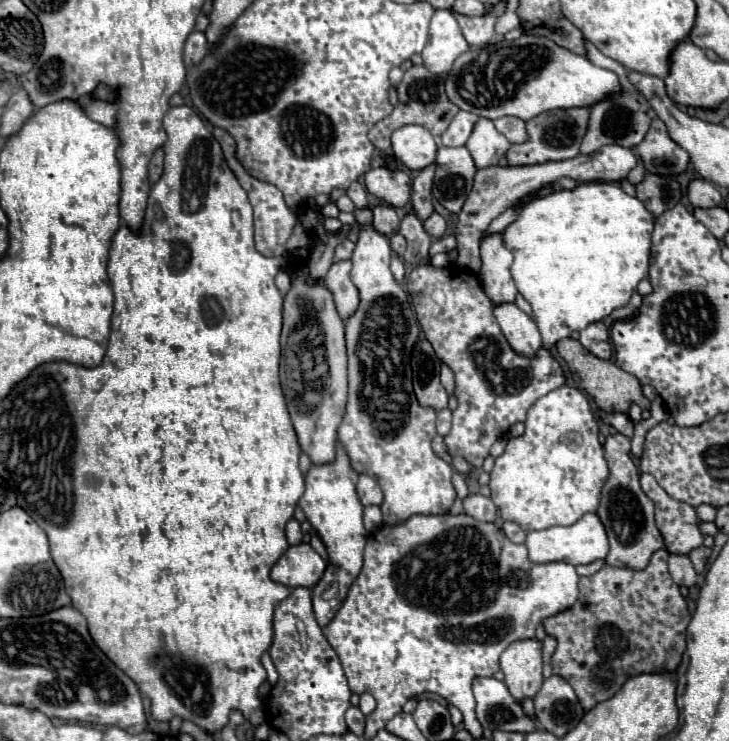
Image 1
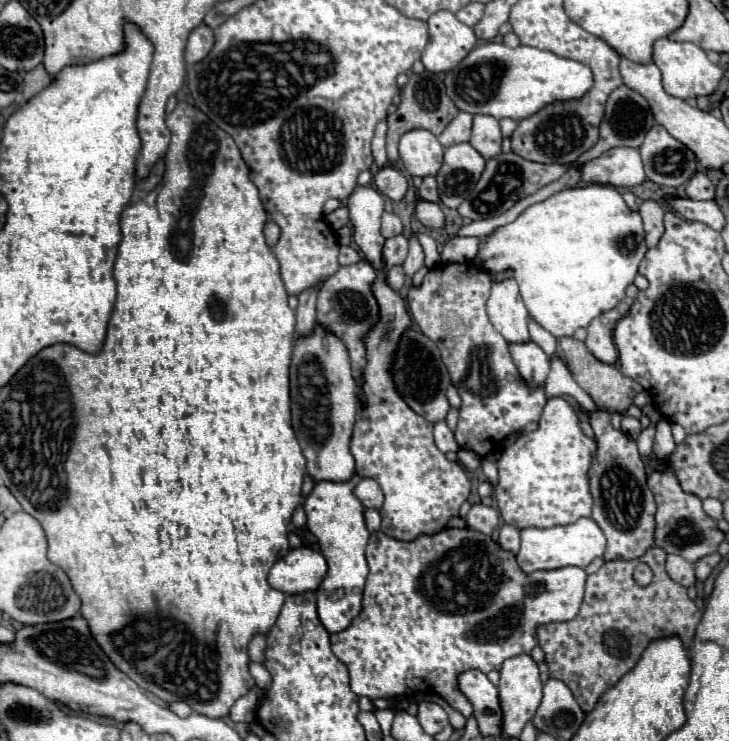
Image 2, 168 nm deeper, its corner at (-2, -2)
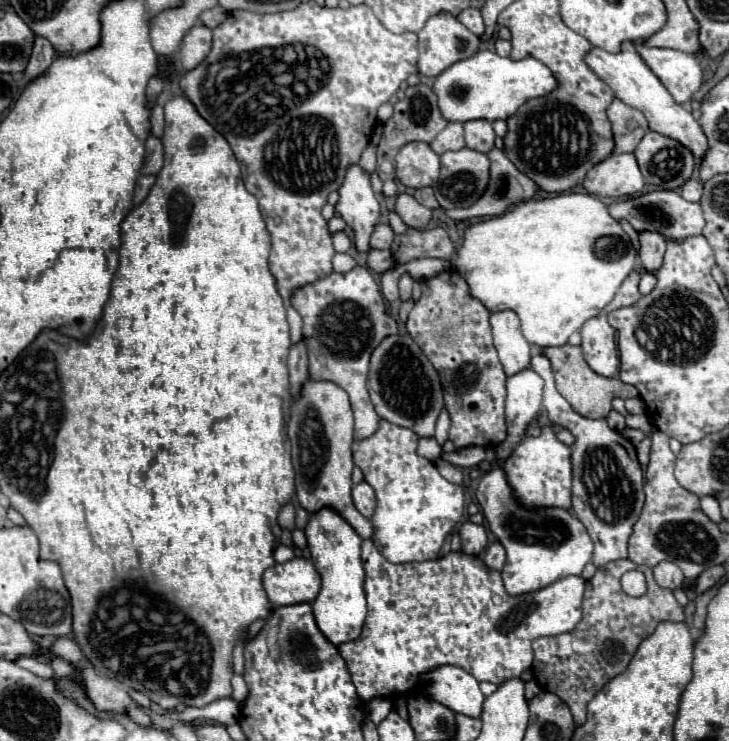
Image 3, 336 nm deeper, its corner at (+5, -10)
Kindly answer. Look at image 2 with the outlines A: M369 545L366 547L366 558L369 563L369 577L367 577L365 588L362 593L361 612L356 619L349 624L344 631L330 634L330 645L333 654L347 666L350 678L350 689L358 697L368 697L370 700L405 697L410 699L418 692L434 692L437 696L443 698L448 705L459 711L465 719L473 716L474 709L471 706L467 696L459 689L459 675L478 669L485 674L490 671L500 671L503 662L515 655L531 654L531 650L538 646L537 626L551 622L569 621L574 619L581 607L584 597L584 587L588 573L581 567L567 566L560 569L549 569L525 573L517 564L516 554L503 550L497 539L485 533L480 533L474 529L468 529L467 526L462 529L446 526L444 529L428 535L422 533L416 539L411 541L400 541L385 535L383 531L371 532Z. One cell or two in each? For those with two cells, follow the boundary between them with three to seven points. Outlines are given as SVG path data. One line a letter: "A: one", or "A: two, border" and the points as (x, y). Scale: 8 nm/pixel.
A: one

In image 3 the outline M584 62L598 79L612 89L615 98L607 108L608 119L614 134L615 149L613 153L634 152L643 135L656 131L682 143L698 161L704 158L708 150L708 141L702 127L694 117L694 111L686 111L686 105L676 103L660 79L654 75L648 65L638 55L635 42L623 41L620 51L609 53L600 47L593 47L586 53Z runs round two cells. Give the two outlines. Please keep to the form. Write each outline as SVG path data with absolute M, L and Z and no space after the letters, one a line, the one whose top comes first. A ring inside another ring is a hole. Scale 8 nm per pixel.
M623 41L620 51L617 53L609 53L600 47L592 46L592 49L586 53L584 62L598 79L604 81L612 89L615 98L643 113L651 131L656 131L665 137L679 141L694 154L698 161L704 158L704 154L708 150L708 141L702 132L702 127L693 115L694 111L686 111L688 108L686 105L674 101L660 79L644 63L642 56L638 55L635 42Z
M614 98L607 108L608 119L614 134L615 149L613 153L634 152L643 135L651 129L643 113Z

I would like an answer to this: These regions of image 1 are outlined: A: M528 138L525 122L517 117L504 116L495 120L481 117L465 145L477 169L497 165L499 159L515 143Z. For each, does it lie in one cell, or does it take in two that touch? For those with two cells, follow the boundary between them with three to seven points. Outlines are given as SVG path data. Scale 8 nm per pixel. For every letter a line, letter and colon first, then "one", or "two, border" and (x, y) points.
A: two, border (493, 120), (494, 126), (512, 143)

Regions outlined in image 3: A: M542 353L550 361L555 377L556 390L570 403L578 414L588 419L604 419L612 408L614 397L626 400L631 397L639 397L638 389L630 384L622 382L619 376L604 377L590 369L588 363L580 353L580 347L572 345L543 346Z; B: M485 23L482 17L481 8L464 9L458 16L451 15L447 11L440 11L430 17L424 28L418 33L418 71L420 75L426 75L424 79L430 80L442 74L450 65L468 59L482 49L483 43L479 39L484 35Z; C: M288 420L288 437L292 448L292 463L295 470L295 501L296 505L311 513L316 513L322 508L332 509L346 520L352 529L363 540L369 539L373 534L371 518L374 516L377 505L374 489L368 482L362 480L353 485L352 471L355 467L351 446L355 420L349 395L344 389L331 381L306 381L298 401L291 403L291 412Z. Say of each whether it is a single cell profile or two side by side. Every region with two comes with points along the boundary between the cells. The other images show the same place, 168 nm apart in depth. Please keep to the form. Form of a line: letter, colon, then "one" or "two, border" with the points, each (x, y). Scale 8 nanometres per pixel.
A: one
B: two, border (458, 16), (457, 18), (478, 38)
C: two, border (353, 485), (350, 490), (353, 504), (360, 513), (370, 520)

